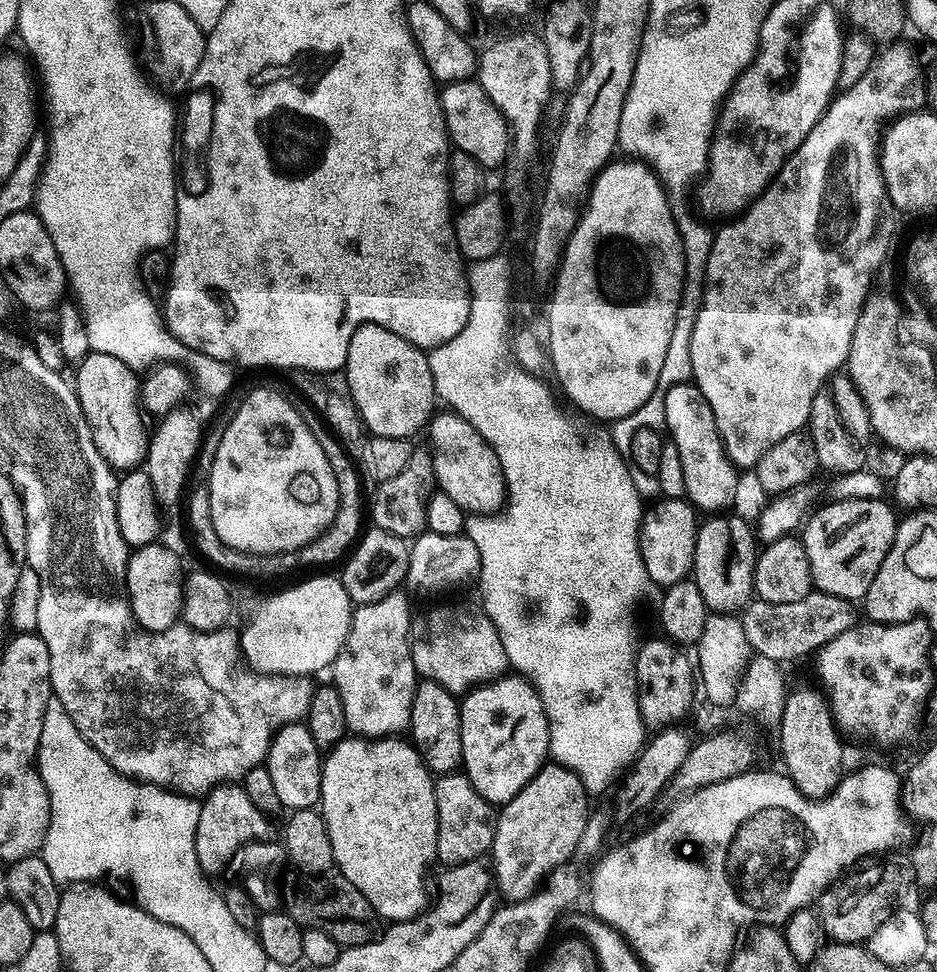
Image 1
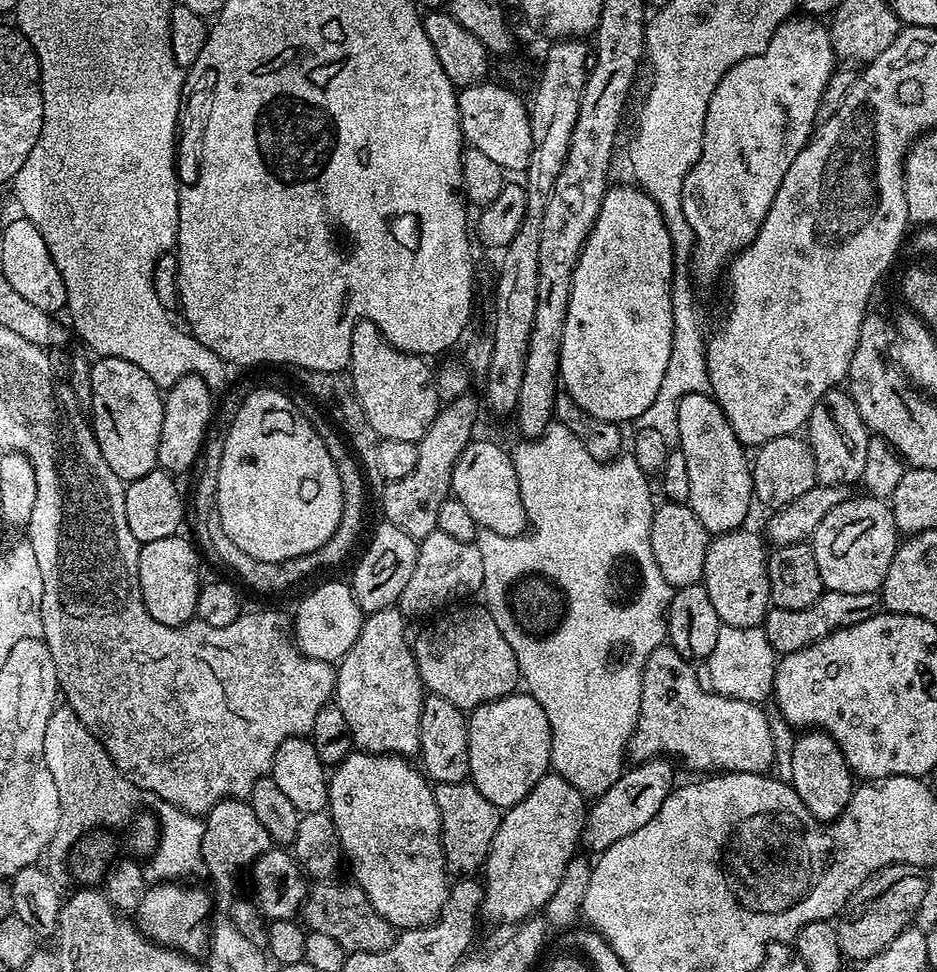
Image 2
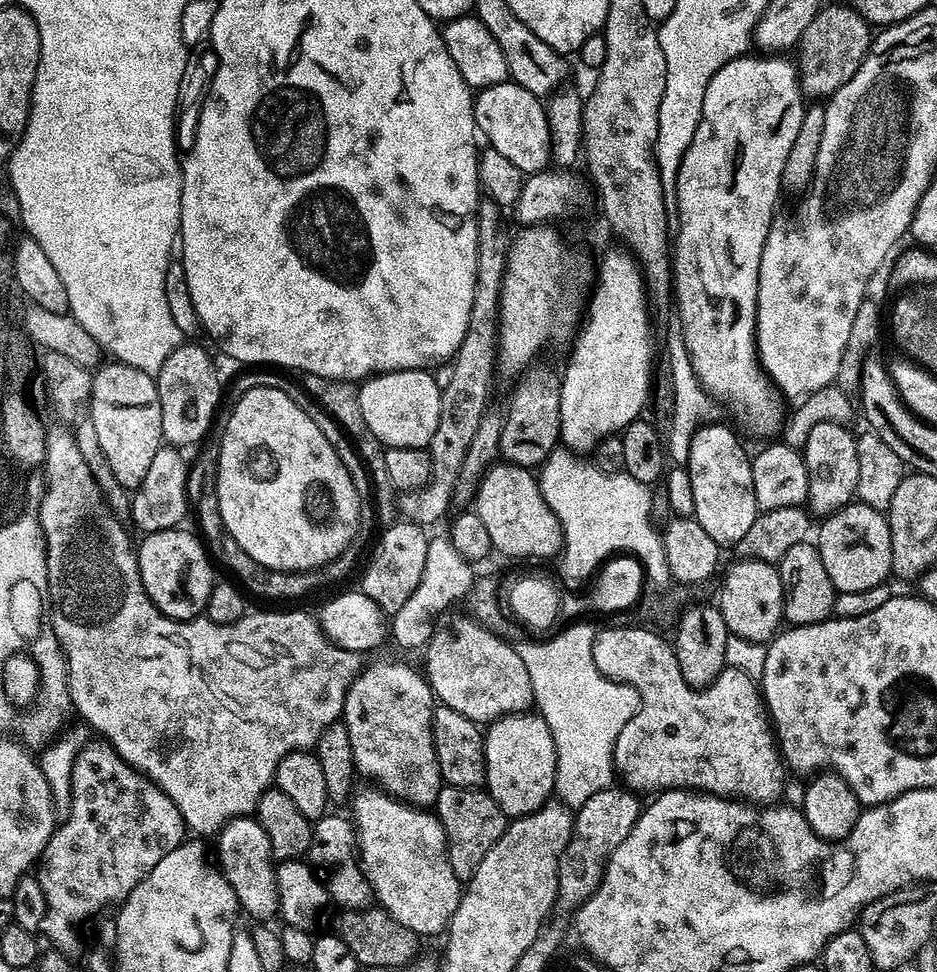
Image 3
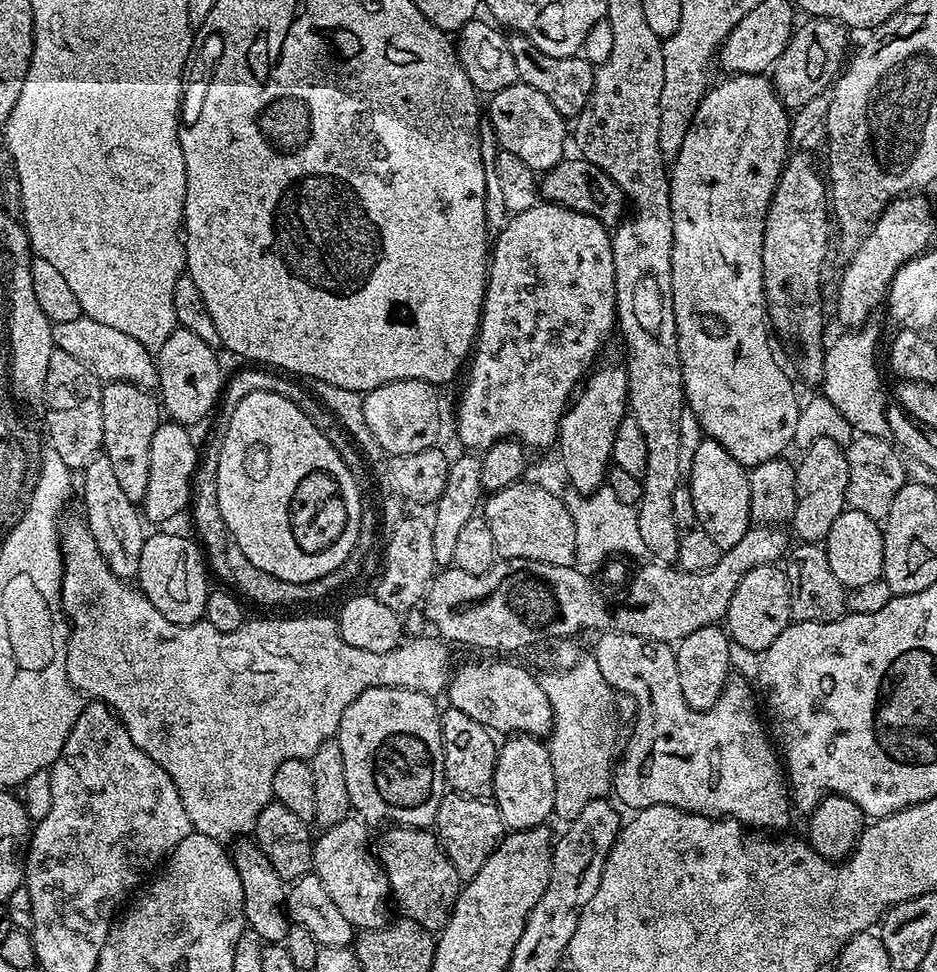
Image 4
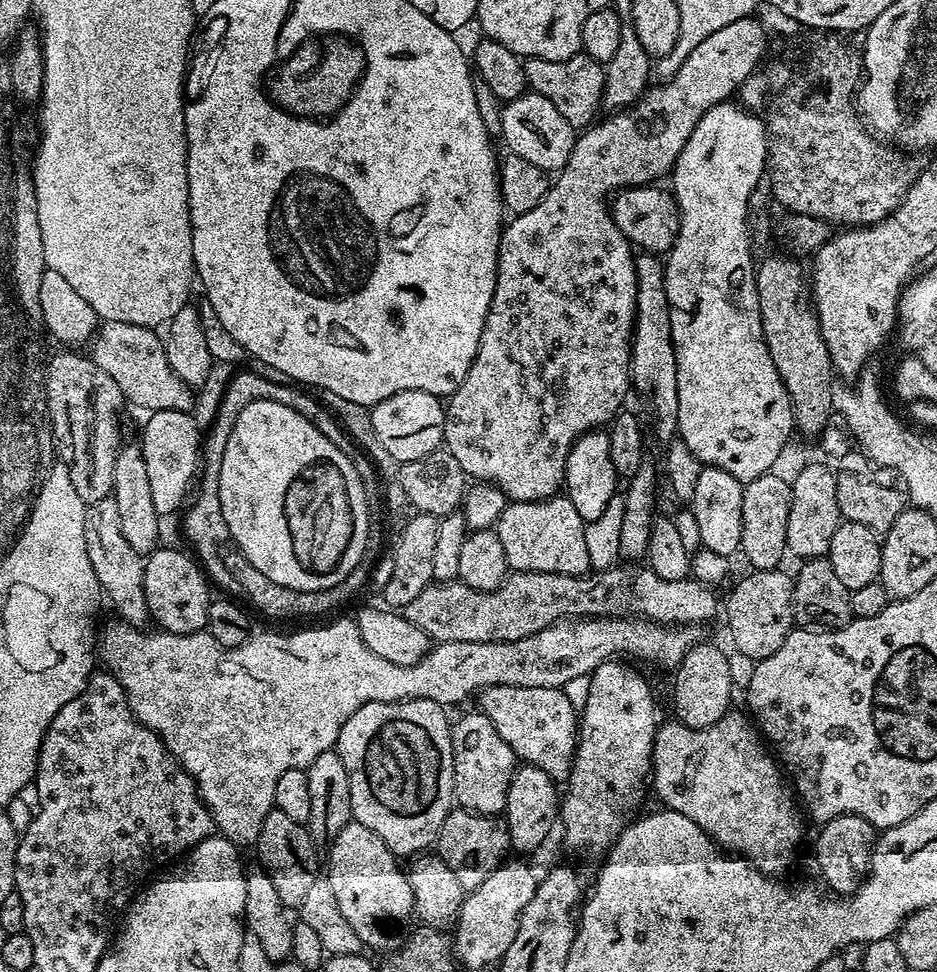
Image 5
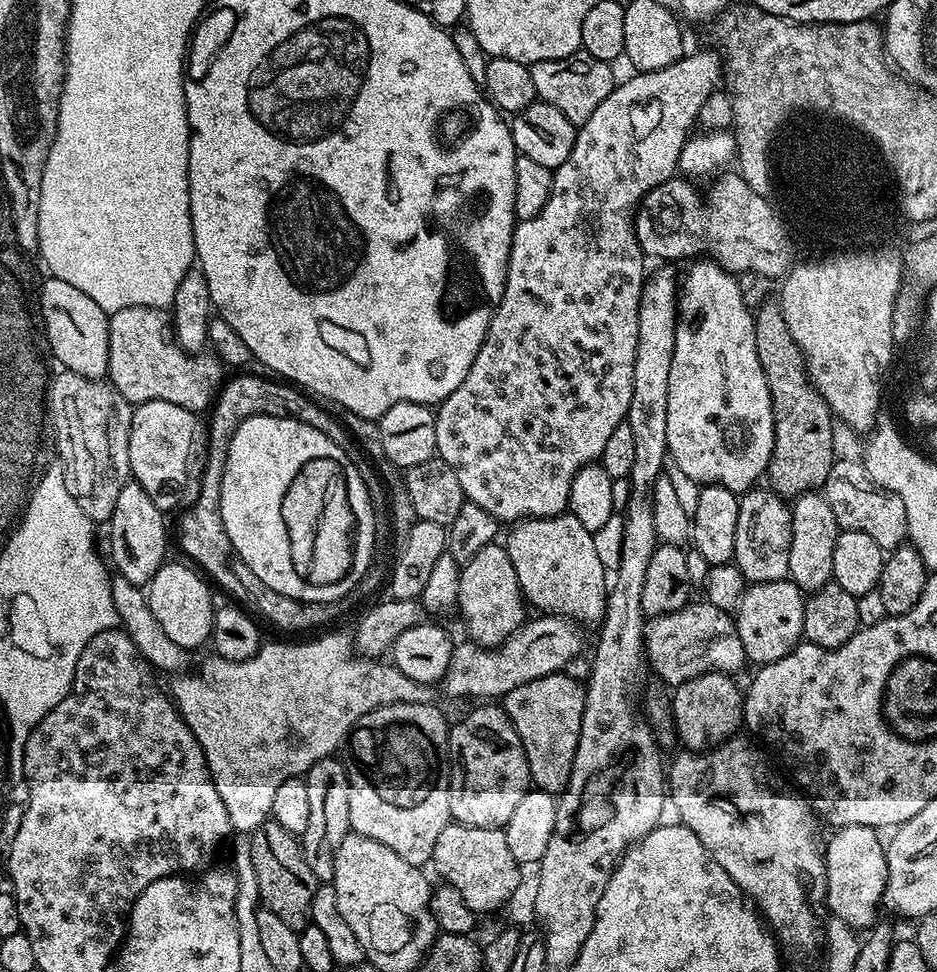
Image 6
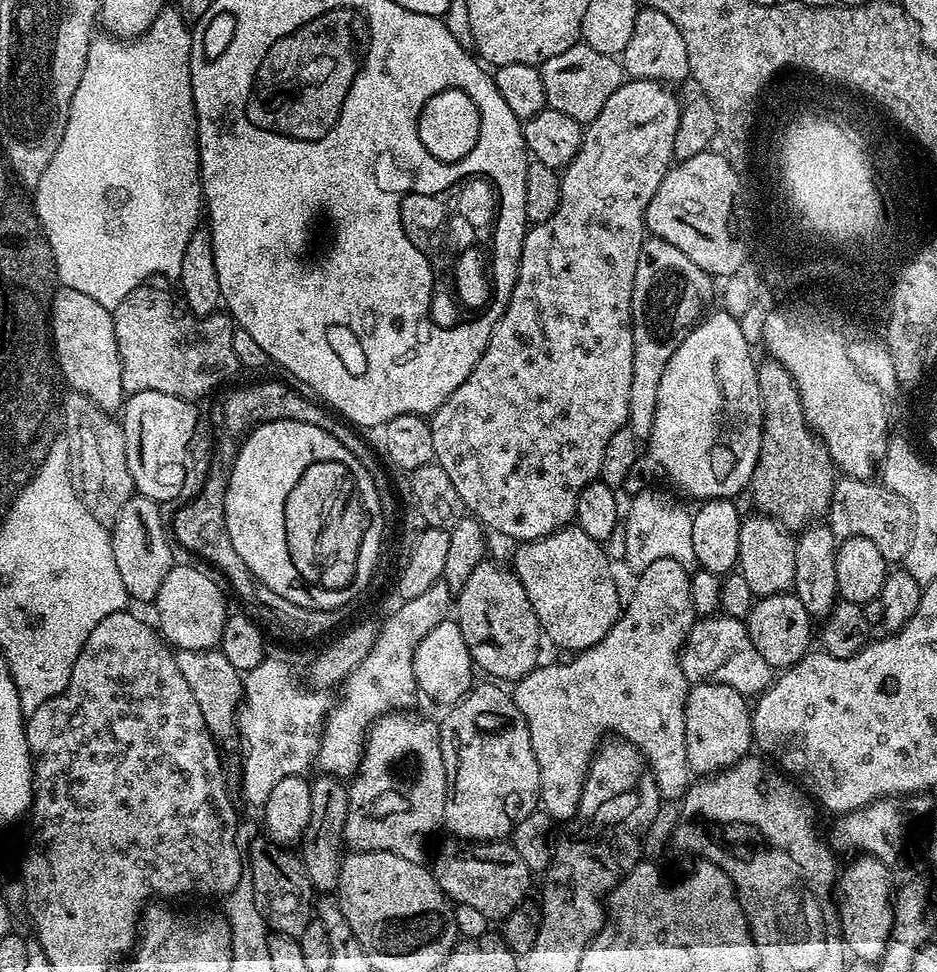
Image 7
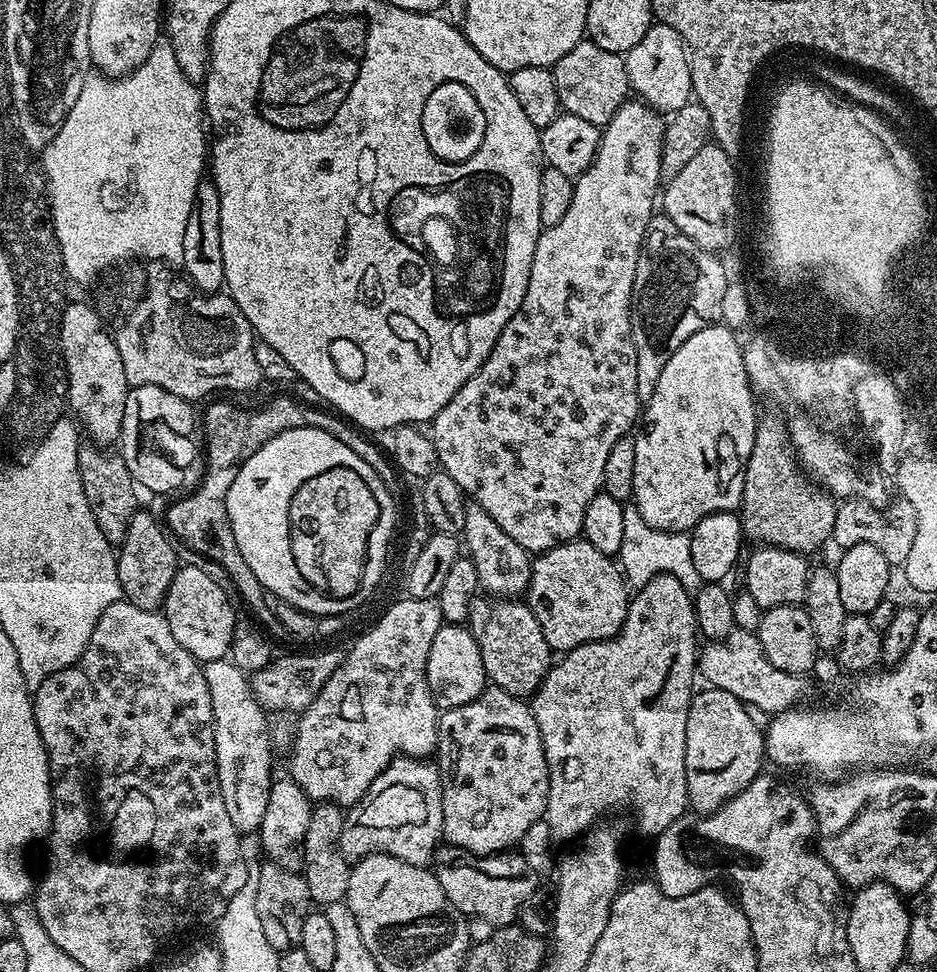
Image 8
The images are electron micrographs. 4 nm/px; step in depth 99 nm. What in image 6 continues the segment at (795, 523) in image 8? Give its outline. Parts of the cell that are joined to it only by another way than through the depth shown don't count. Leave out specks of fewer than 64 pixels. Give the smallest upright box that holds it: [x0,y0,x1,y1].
[754,303,834,498]

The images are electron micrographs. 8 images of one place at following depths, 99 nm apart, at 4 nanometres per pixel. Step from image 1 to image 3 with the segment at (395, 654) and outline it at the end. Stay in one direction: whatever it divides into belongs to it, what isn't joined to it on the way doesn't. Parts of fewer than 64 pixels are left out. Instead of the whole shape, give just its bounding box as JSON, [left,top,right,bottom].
[342,660,442,806]

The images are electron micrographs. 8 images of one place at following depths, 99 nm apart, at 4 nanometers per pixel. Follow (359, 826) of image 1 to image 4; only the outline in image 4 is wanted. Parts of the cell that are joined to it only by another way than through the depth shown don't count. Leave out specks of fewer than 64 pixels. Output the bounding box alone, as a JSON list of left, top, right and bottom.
[378,826,462,934]

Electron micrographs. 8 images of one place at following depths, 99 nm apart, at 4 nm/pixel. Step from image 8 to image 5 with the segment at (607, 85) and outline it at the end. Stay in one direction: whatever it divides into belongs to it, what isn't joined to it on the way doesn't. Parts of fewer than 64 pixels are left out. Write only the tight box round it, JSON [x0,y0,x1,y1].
[524,54,604,130]

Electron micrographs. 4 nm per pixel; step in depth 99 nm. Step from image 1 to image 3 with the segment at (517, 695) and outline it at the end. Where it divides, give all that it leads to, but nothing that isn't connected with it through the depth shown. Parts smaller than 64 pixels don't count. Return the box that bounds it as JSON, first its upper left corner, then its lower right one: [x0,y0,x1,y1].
[483,711,556,818]

